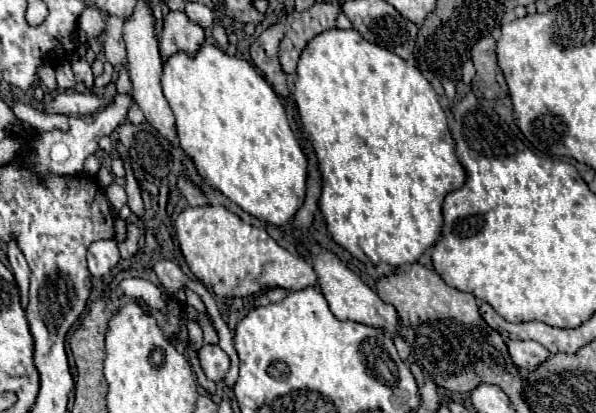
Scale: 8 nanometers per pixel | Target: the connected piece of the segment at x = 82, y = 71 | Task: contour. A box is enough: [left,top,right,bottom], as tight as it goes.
[71,58,93,90]

